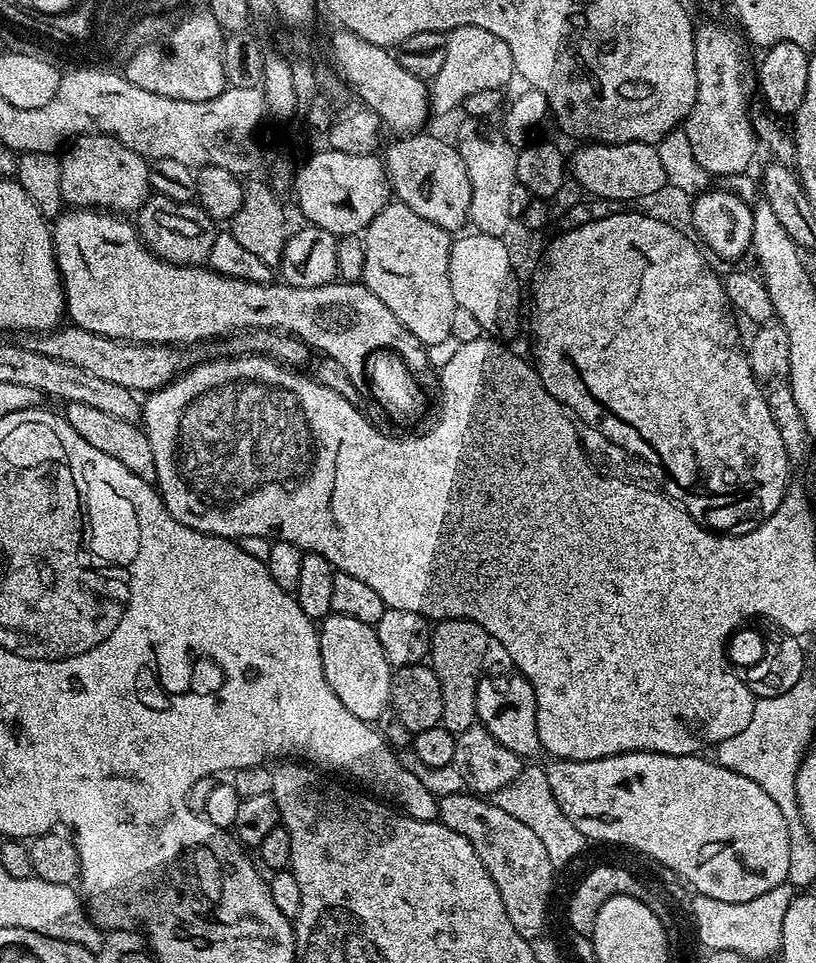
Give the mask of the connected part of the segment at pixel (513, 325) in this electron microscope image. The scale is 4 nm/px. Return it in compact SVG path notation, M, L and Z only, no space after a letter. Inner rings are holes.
M469 231L469 236L460 234L452 241L450 250L450 287L454 289L456 306L462 310L470 310L474 319L482 325L482 330L489 337L501 342L512 342L520 332L520 285L521 281L511 266L510 257L501 237Z

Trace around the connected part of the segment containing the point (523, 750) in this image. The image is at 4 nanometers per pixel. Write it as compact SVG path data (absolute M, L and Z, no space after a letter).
M519 674L512 676L488 676L485 675L479 686L476 687L476 714L479 723L484 725L490 734L506 750L514 750L522 758L541 755L542 749L538 738L538 726L536 725L536 695L530 686L530 682Z

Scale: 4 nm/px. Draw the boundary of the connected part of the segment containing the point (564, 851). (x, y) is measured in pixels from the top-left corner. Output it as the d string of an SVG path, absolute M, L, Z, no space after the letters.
M525 767L520 776L512 784L503 787L502 790L491 795L493 804L500 809L506 810L514 818L529 826L542 841L542 846L546 849L546 854L550 857L550 862L555 869L570 863L588 844L586 836L581 834L576 826L566 818L561 807L553 794L549 779L544 774L543 767L537 768Z

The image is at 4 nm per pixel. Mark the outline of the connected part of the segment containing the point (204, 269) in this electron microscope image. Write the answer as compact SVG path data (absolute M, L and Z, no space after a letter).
M77 208L65 210L56 217L51 225L52 245L56 251L56 265L60 271L60 280L64 283L64 302L66 305L66 316L75 327L82 330L90 330L94 334L102 334L111 340L122 340L129 344L170 344L173 346L189 346L188 344L196 344L199 340L212 340L215 336L231 337L233 334L247 332L249 330L275 330L281 334L289 336L297 336L309 349L318 350L317 353L334 358L335 361L343 365L343 369L350 374L350 379L354 382L354 386L363 389L364 383L364 367L368 364L368 355L376 352L379 348L393 348L397 352L397 357L404 358L407 352L421 351L421 344L418 338L414 338L414 334L410 334L410 330L406 330L406 326L402 326L402 322L398 322L398 318L394 318L394 314L390 314L390 310L386 310L386 302L382 302L382 298L378 298L369 290L364 283L345 284L343 282L333 282L326 286L314 286L313 288L292 288L283 282L273 282L270 284L255 284L254 282L246 282L245 280L235 280L229 276L223 276L217 272L213 272L207 266L189 266L186 264L173 264L171 259L155 256L148 247L140 240L140 234L136 230L135 223L131 219L121 218L119 215L113 214L108 210L97 210L95 208Z

